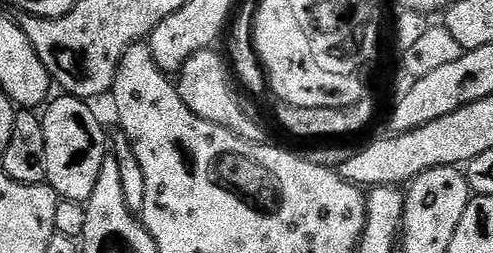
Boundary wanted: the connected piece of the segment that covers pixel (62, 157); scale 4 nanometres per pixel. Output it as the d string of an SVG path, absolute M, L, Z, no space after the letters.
M60 95L57 101L55 99L49 100L42 113L44 134L46 135L47 184L51 185L57 198L65 201L86 202L90 199L91 191L94 190L94 185L98 182L99 171L102 170L103 159L110 153L109 138L107 136L104 138L104 129L100 126L95 111L88 105L91 104L87 100Z

